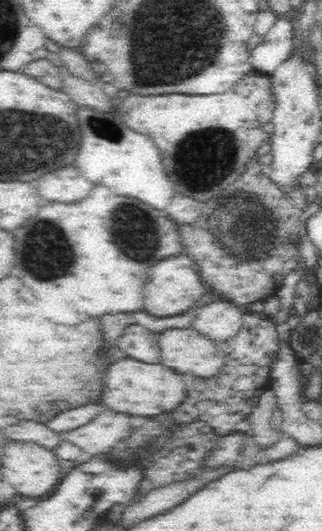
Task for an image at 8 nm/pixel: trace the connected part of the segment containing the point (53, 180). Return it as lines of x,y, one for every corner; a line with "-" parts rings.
60,168
56,172
50,172
42,178
36,180
36,190
40,192
42,198
46,200
56,200
56,202
76,202
82,200
90,194
94,184
84,178
76,168

